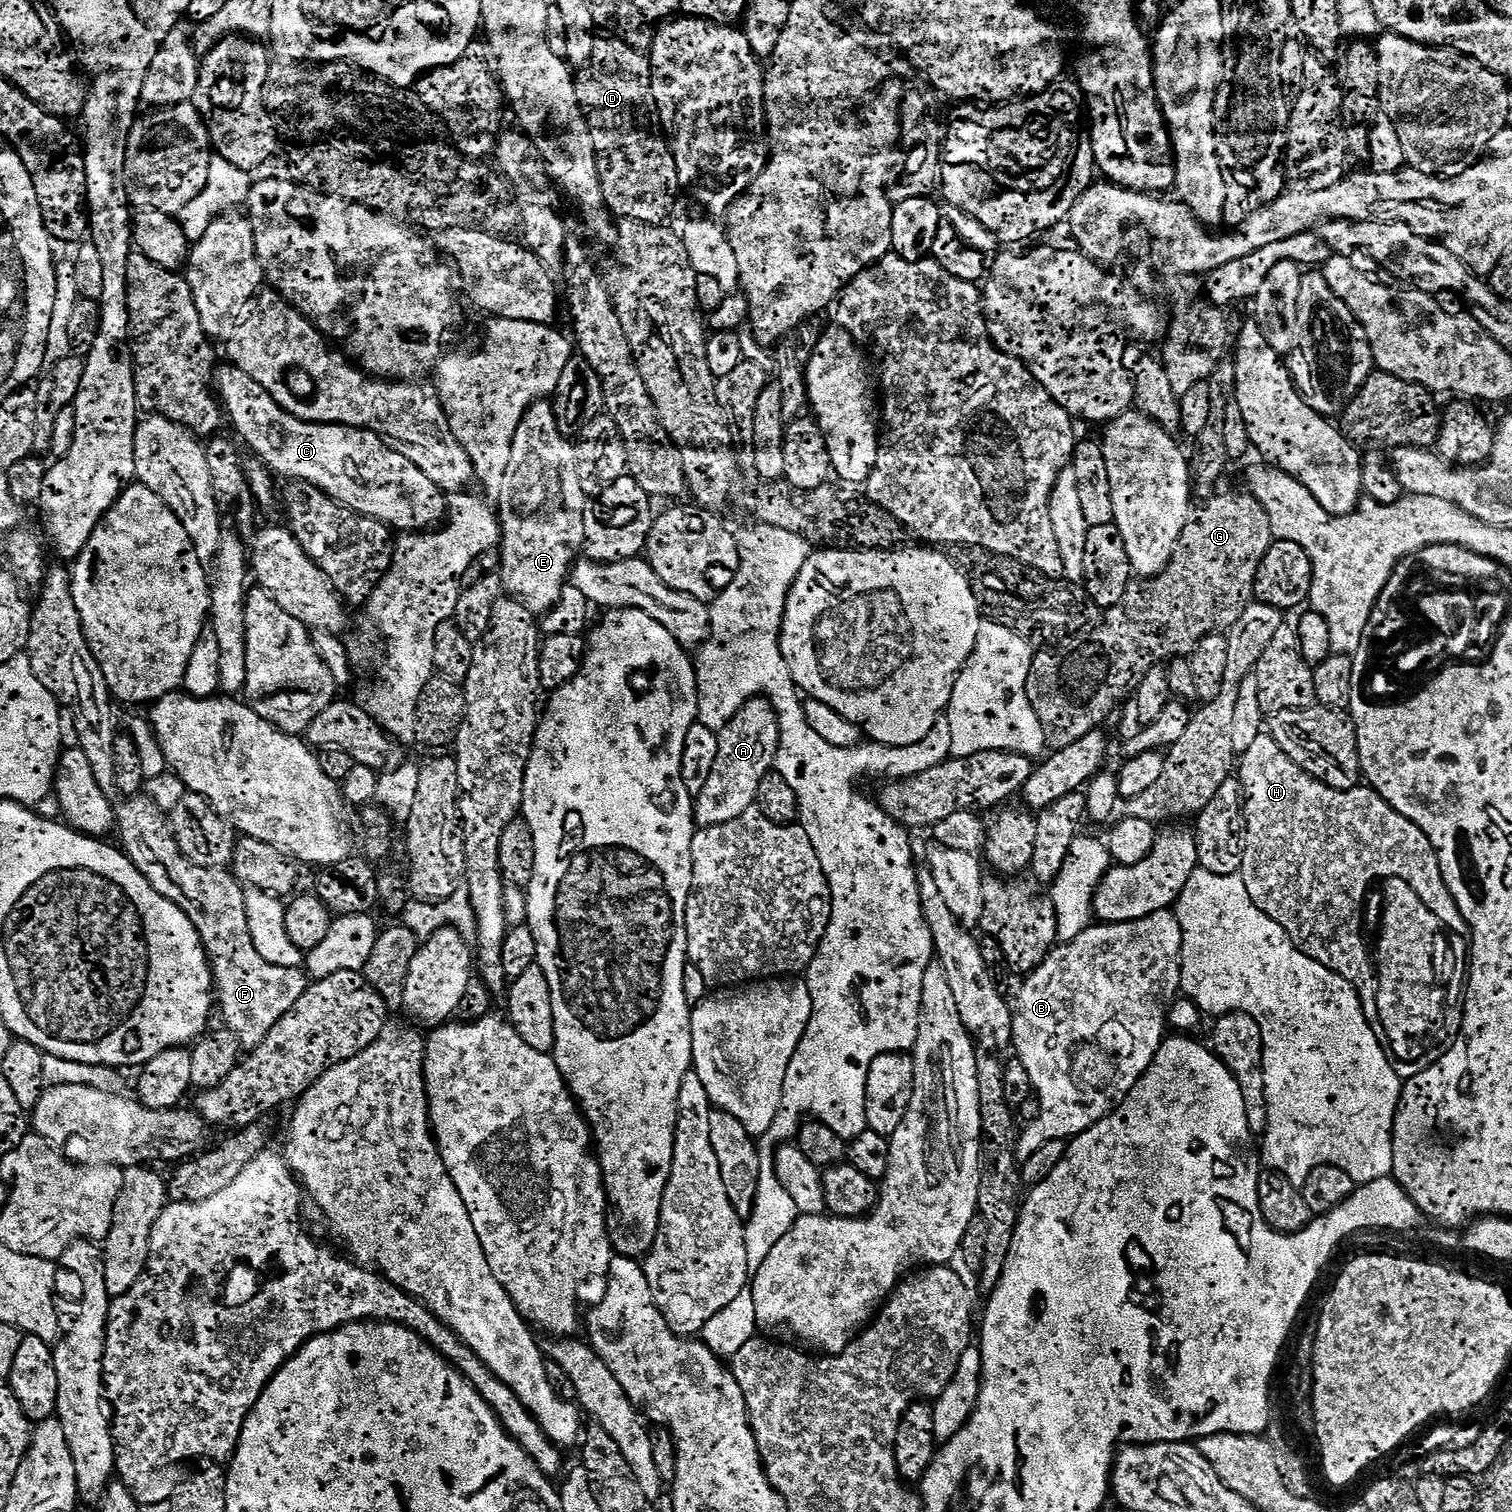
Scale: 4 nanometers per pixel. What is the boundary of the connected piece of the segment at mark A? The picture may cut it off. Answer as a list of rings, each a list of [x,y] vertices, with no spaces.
[[[757,698],[745,700],[744,705],[734,714],[729,724],[718,733],[716,738],[718,754],[714,758],[710,778],[706,778],[706,786],[702,786],[702,794],[698,794],[694,798],[694,820],[700,828],[713,828],[719,824],[730,822],[756,804],[756,795],[762,782],[776,767],[781,727],[782,720],[776,715],[770,700]]]

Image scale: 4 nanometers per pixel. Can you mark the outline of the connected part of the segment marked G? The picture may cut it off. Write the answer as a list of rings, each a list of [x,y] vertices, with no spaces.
[[[1249,494],[1241,495],[1217,495],[1203,505],[1200,516],[1189,519],[1181,534],[1188,544],[1160,573],[1156,612],[1148,612],[1148,624],[1160,628],[1156,652],[1164,644],[1164,652],[1171,652],[1175,658],[1187,657],[1196,651],[1202,637],[1227,633],[1253,599],[1258,566],[1270,550],[1273,536],[1260,502]]]

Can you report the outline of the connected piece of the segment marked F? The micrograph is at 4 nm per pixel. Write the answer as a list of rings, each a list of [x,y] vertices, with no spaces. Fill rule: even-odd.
[[[261,958],[252,972],[228,972],[224,980],[214,980],[214,996],[220,999],[220,1012],[224,1015],[227,1031],[233,1032],[241,1049],[256,1048],[274,1030],[274,1026],[290,1010],[290,1002],[298,1002],[308,988],[309,977],[300,968],[274,966]]]

